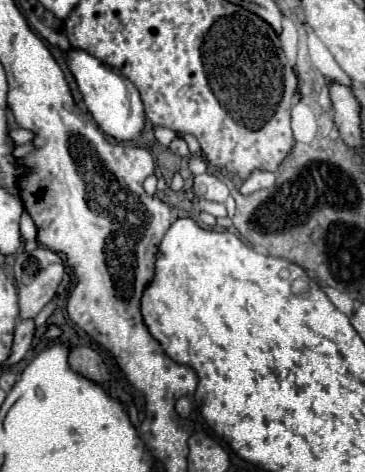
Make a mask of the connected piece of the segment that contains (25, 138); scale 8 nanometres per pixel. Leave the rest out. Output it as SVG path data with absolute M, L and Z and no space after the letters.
M17 128L12 130L9 135L11 139L15 142L16 146L26 144L27 142L31 142L35 137L35 134L29 130Z

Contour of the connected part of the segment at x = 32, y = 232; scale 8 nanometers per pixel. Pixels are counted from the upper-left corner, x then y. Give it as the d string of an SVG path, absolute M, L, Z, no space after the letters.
M23 214L23 216L21 216L21 236L23 236L25 240L35 240L35 238L37 238L37 226L35 226L35 222L31 220L29 214Z

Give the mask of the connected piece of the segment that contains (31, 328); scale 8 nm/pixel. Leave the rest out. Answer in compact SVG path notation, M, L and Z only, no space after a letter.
M19 320L17 328L15 328L15 342L13 342L13 352L9 356L9 364L17 364L19 360L23 360L23 356L27 354L27 350L33 344L33 336L35 336L37 328L33 320Z

